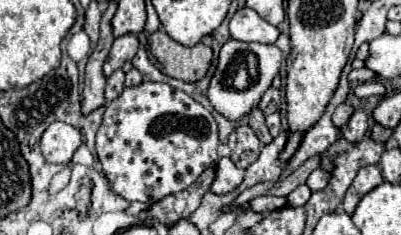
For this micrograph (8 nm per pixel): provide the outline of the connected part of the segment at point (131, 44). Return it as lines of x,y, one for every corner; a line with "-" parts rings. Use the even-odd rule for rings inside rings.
127,34
127,36
121,36
121,38
115,38
113,46
111,46
111,52
105,60
105,66
103,66
103,74
109,78
115,70
119,70
127,60
131,60
137,52
137,36
133,34

